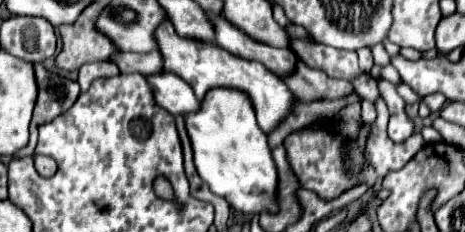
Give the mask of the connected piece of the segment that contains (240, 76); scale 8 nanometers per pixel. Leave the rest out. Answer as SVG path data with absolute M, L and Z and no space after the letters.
M168 20L156 30L156 40L158 40L160 54L164 58L164 70L174 72L184 82L188 82L200 102L204 100L206 92L212 88L238 88L238 90L246 92L248 98L252 100L252 106L254 106L256 118L258 118L258 126L262 128L264 134L274 132L278 128L278 124L282 124L282 120L286 120L286 116L290 116L294 112L294 106L296 106L294 92L290 92L290 88L286 86L286 82L280 76L266 70L260 62L242 60L208 42L180 38Z

